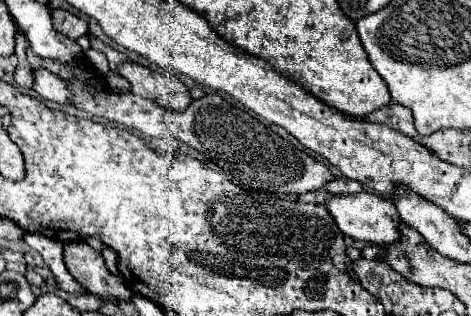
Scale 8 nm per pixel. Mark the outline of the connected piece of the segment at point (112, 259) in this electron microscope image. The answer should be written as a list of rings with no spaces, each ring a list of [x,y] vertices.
[[[103,247],[99,253],[101,253],[101,257],[105,259],[107,269],[109,269],[113,275],[119,275],[119,267],[117,267],[117,253],[111,251],[111,249],[107,249],[107,247]]]

